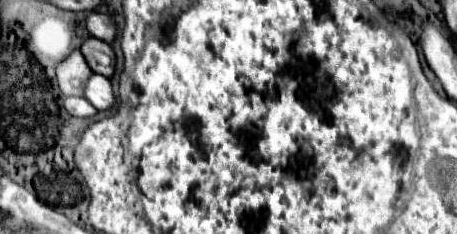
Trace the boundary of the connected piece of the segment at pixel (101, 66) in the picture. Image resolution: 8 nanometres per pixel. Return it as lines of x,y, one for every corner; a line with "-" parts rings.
87,38
81,46
81,52
89,64
89,68
95,72
95,74
103,74
107,78
113,76
113,66
111,62
115,64
115,54
113,54
113,48
109,44
105,44
103,40
97,40
97,38

